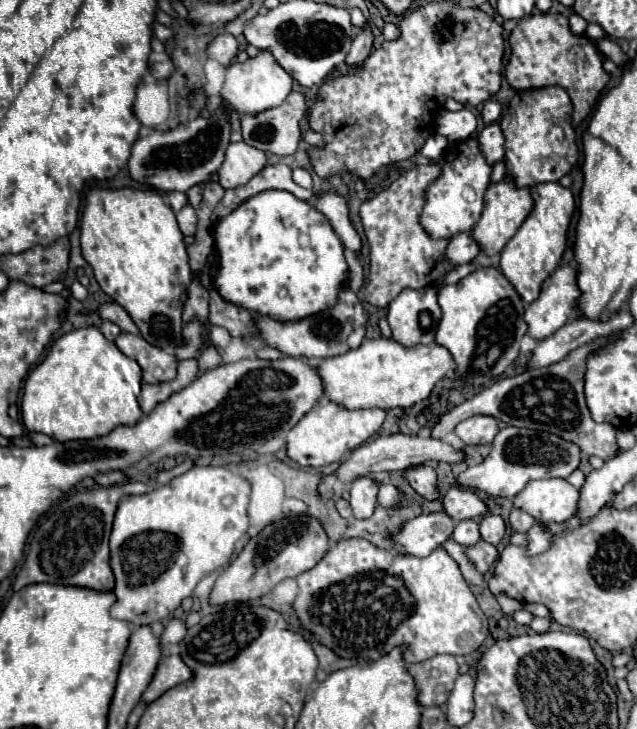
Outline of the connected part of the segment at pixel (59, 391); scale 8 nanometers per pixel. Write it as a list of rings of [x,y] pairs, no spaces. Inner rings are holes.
[[[96,327],[74,329],[58,337],[42,363],[30,371],[24,383],[22,423],[54,441],[96,439],[118,425],[134,425],[142,417],[138,405],[142,371]]]

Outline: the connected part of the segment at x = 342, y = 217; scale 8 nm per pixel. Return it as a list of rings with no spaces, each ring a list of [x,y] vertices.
[[[322,193],[316,201],[316,209],[322,211],[328,221],[332,223],[334,231],[340,235],[340,239],[344,241],[344,245],[352,251],[360,251],[360,237],[354,231],[354,227],[350,225],[348,219],[348,205],[344,201],[344,197],[336,195],[336,193]]]

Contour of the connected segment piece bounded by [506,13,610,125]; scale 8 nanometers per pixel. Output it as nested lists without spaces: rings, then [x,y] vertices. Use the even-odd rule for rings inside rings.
[[[536,13],[532,17],[522,19],[510,35],[510,47],[512,55],[506,65],[508,83],[516,91],[548,85],[558,85],[566,89],[574,105],[574,125],[580,125],[588,117],[588,113],[598,101],[600,91],[606,87],[610,79],[610,75],[602,67],[604,55],[598,51],[596,43],[584,35],[574,35],[564,15]]]

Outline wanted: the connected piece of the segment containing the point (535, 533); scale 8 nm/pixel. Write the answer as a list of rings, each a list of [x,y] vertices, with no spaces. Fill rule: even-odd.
[[[534,525],[534,527],[528,531],[528,537],[530,537],[530,541],[528,541],[526,549],[528,549],[530,555],[544,553],[544,551],[550,547],[550,543],[552,543],[552,535],[550,535],[550,533],[544,533],[540,525]]]

